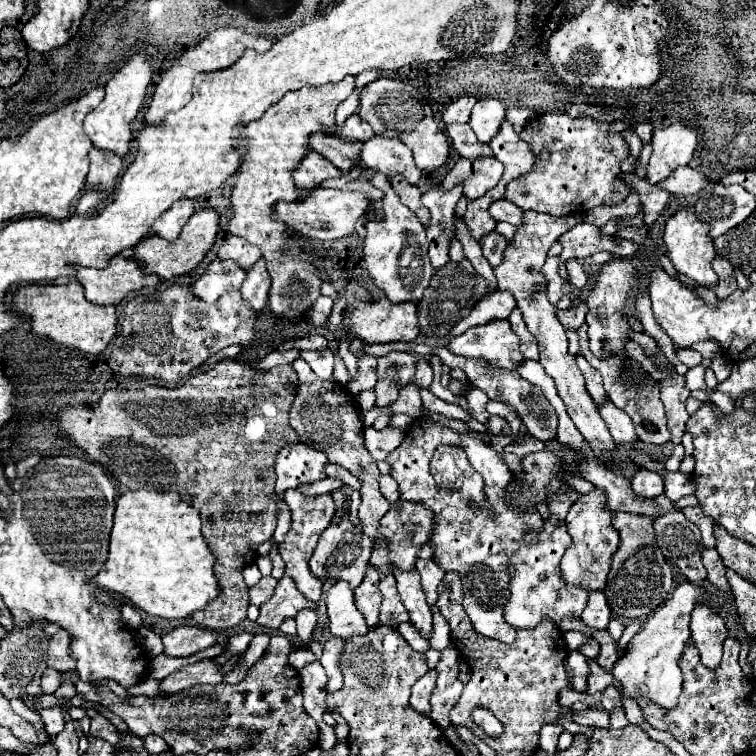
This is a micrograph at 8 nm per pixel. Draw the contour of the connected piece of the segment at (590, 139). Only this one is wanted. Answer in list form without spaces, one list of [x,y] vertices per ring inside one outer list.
[[[545,114],[533,118],[523,130],[521,130],[521,140],[525,140],[533,156],[539,154],[541,150],[549,152],[549,160],[535,160],[535,168],[527,176],[519,176],[507,184],[505,198],[509,198],[513,204],[517,204],[523,210],[537,210],[545,212],[551,216],[581,216],[589,212],[595,206],[617,206],[627,198],[629,188],[623,186],[617,176],[621,172],[621,162],[627,158],[627,148],[617,140],[621,134],[609,134],[609,124],[599,124],[591,118],[571,118],[567,114]]]

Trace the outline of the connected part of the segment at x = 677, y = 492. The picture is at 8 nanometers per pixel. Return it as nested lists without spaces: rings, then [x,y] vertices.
[[[667,472],[663,476],[663,482],[665,482],[665,496],[673,502],[677,502],[681,496],[695,492],[693,480],[683,472]]]

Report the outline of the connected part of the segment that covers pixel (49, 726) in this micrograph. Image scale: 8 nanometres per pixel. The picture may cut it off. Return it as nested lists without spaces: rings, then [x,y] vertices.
[[[55,706],[55,708],[45,708],[41,710],[43,712],[43,724],[45,724],[45,732],[49,736],[55,736],[63,730],[63,716],[61,716],[61,710]]]

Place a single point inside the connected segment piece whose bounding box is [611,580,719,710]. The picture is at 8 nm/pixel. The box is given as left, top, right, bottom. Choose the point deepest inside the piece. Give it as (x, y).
(649, 669)

